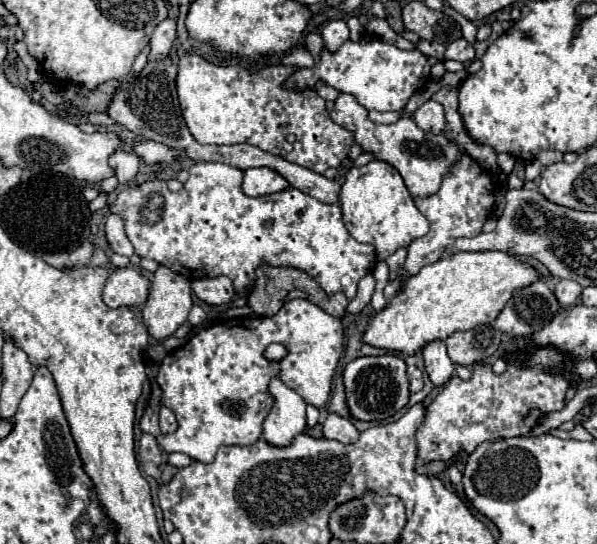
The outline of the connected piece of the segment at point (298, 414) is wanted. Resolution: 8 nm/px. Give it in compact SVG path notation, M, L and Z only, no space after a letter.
M279 377L269 383L269 395L275 399L269 415L263 421L263 439L271 445L285 447L295 435L305 431L305 407L303 397L289 389Z

